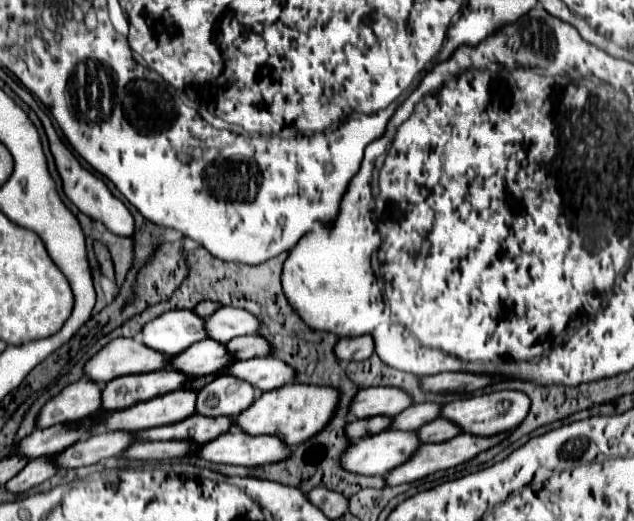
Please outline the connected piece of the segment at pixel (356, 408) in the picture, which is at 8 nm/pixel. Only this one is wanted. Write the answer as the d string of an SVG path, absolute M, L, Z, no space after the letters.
M367 387L359 389L349 405L349 415L357 419L367 419L375 415L393 417L405 407L411 405L411 399L395 387Z

